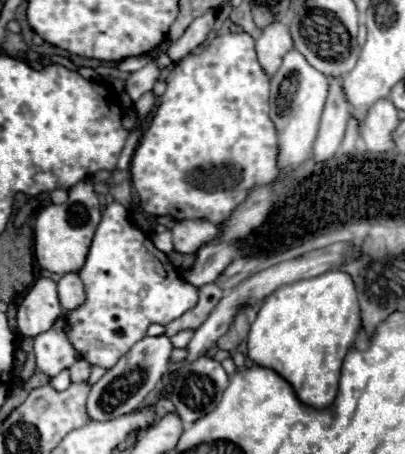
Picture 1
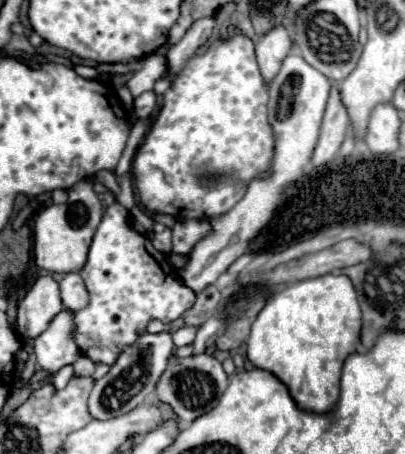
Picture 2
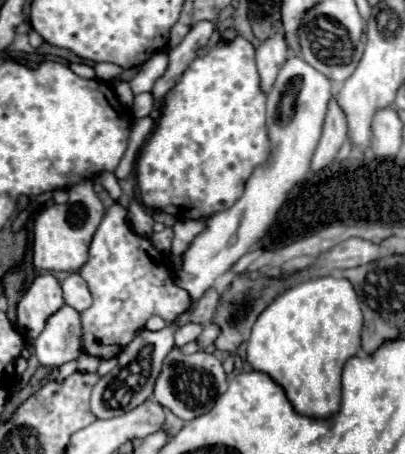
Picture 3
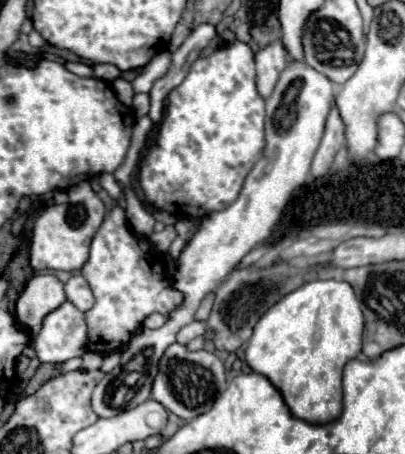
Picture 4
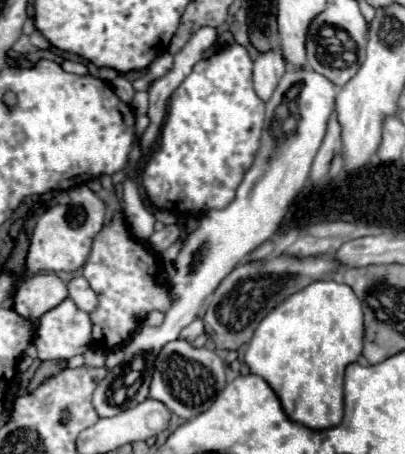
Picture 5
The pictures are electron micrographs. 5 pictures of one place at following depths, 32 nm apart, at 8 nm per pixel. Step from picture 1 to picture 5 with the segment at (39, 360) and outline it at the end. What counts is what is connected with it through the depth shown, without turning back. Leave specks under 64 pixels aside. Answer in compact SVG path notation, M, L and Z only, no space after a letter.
M66 298L62 304L58 304L56 308L52 308L50 312L46 312L40 320L40 328L34 336L34 346L38 350L38 358L44 360L70 360L76 354L84 354L92 344L92 324L90 324L90 316L86 312L82 312L80 308L76 308L76 304Z

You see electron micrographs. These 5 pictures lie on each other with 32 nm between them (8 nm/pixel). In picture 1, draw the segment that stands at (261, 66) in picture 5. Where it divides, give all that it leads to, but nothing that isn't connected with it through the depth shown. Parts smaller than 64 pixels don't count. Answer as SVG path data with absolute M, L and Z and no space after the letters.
M272 22L266 28L262 28L258 40L256 40L256 54L262 64L262 68L272 76L280 68L280 60L284 54L294 48L290 30L284 22Z

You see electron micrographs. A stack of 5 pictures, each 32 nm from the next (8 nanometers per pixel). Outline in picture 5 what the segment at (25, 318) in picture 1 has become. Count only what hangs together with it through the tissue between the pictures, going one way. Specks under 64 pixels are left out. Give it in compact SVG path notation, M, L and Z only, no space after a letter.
M34 274L16 288L14 306L22 318L38 322L42 314L56 308L66 296L66 284L56 274Z

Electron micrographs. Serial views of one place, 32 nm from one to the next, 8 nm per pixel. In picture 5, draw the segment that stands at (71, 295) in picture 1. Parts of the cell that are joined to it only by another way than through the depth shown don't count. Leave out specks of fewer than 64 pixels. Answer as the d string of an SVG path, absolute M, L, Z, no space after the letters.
M76 276L68 282L68 298L72 298L74 304L84 312L92 312L98 304L96 294L92 292L90 284L82 276Z

